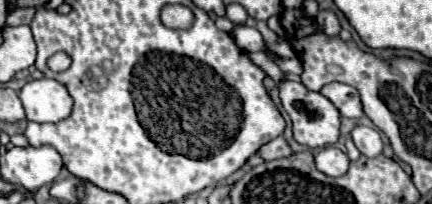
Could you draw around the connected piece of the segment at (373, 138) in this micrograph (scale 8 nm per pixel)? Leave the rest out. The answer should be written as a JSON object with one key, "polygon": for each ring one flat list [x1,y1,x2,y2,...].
{"polygon":[[357,126,351,132,351,138,363,156,379,156,383,152,383,142,381,142,381,136,375,128]]}

